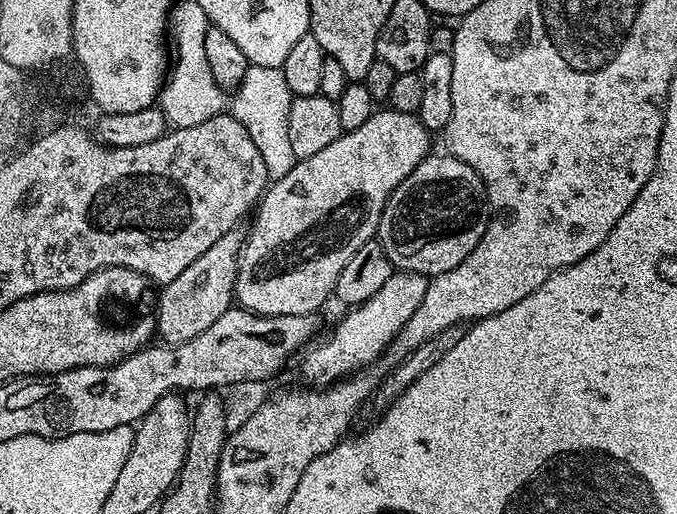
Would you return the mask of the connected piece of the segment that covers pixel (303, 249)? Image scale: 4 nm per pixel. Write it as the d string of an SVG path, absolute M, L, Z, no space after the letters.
M377 110L372 113L370 118L366 118L366 122L362 122L362 126L358 126L358 130L341 131L339 138L330 142L330 146L325 146L319 154L313 154L311 158L305 160L297 160L293 169L285 177L273 179L258 201L258 207L254 212L256 221L253 222L252 229L247 229L244 247L240 249L240 261L236 271L235 303L247 312L253 312L259 316L285 316L286 314L311 316L319 313L321 311L319 308L327 302L328 296L330 300L335 293L338 274L342 274L346 262L350 262L350 258L354 258L354 250L358 250L367 240L371 240L377 235L382 210L386 206L390 194L412 173L414 166L421 164L424 157L429 155L428 140L430 140L430 134L426 130L426 126L422 126L419 116L391 110Z

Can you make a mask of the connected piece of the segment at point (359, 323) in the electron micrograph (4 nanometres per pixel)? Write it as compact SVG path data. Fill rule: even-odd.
M393 271L374 298L345 311L348 313L333 326L332 336L325 340L317 339L303 353L305 356L300 364L300 372L308 379L305 381L316 386L327 386L361 371L365 366L375 365L392 345L392 339L399 334L402 326L406 326L410 314L418 310L422 297L426 295L428 281L429 277L417 272Z

